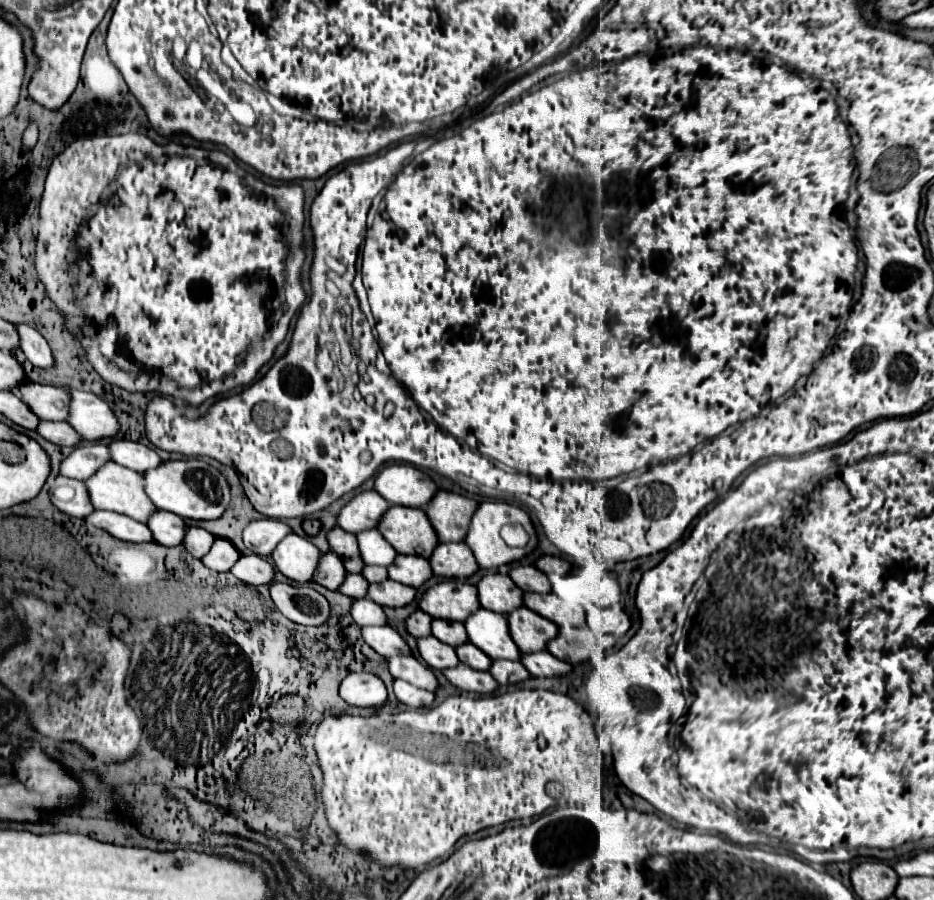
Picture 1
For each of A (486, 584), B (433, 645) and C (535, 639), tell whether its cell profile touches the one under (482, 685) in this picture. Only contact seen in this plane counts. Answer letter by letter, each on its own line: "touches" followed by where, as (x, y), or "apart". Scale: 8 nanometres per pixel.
A: apart
B: touches (451, 667)
C: apart

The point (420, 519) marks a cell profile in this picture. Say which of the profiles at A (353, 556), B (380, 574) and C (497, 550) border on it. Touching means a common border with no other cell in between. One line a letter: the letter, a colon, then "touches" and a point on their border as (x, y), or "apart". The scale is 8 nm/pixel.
A: apart
B: apart
C: apart

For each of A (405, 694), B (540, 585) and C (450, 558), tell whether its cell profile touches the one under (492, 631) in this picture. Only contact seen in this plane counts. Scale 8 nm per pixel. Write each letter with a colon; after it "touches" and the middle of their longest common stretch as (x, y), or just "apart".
A: apart
B: apart
C: apart

